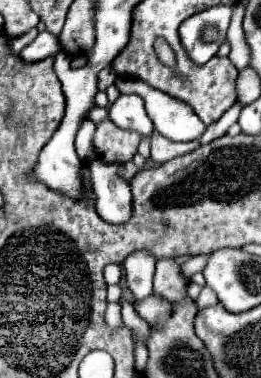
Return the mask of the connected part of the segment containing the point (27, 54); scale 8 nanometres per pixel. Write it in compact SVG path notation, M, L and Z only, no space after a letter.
M44 30L38 34L38 38L30 46L26 46L20 52L20 56L26 62L38 62L38 60L44 60L46 56L56 56L60 50L62 50L62 46L60 46L58 36L54 38L54 34Z

